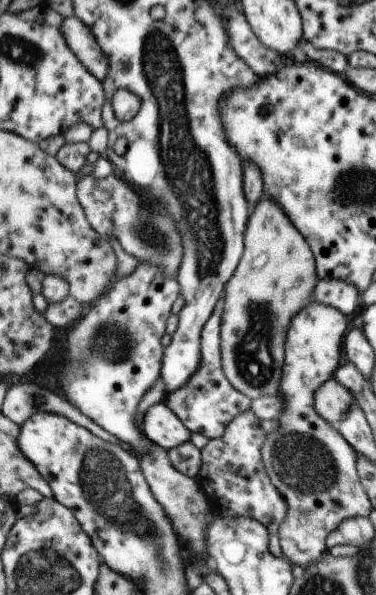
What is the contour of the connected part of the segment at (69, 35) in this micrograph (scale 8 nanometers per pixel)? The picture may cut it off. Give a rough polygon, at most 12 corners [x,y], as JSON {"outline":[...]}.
{"outline":[[65,17],[60,34],[81,65],[103,82],[108,63],[87,26]]}

